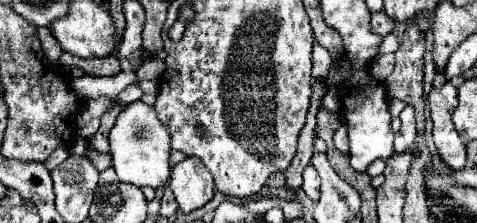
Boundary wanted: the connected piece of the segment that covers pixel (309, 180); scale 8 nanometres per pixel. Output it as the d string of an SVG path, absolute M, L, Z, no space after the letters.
M307 166L303 172L303 190L311 200L319 198L319 178L317 178L317 170L313 166Z

